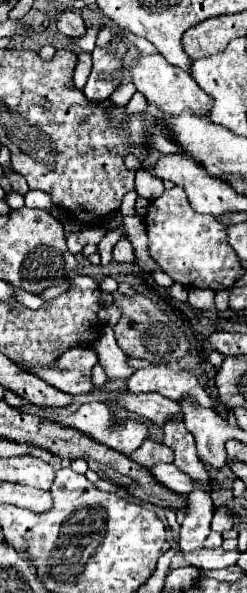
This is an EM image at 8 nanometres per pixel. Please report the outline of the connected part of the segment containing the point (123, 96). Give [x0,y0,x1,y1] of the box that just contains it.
[108,85,134,107]

